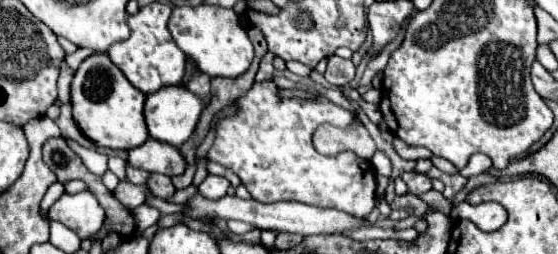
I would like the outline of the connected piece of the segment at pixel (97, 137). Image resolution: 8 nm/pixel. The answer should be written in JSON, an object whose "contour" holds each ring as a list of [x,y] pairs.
{"contour":[[[97,52],[81,62],[71,84],[71,104],[73,104],[73,118],[77,126],[83,130],[83,134],[87,134],[87,138],[91,138],[99,146],[127,150],[127,146],[119,146],[119,144],[139,146],[149,138],[145,116],[143,116],[145,96],[111,62],[107,52]]]}

